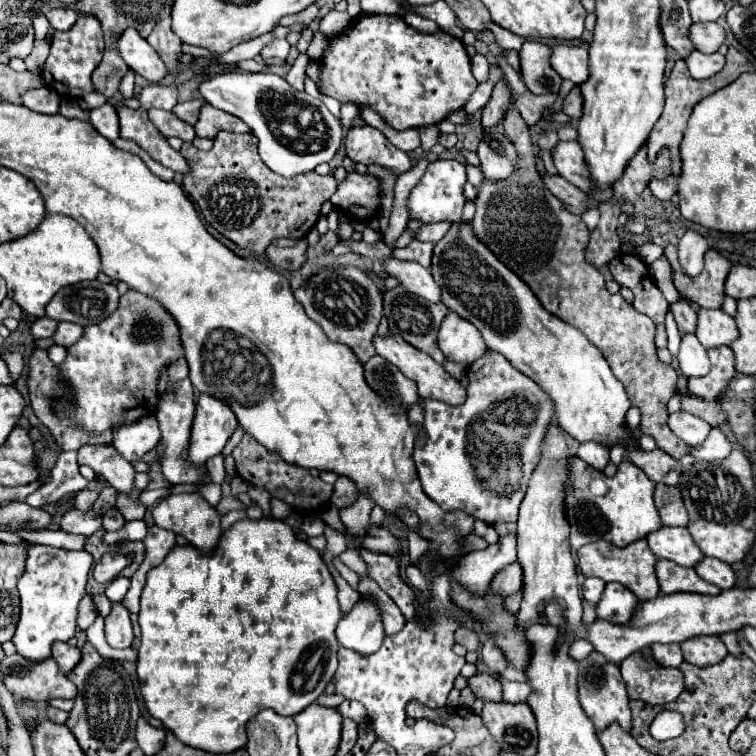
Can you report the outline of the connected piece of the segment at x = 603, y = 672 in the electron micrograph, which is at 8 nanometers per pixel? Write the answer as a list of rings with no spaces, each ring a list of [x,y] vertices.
[[[594,651],[586,659],[580,661],[580,675],[578,675],[578,697],[584,713],[592,719],[596,729],[608,727],[612,721],[618,721],[622,729],[630,731],[630,707],[628,707],[628,695],[626,685],[620,677],[620,667],[610,663],[602,653]]]

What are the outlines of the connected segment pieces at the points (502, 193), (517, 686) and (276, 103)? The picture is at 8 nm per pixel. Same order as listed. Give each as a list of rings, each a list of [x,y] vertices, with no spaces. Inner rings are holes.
[[[510,97],[510,105],[504,115],[504,131],[520,153],[520,163],[506,181],[484,181],[480,187],[476,197],[476,215],[472,219],[474,233],[498,255],[500,261],[530,285],[546,311],[580,329],[590,343],[602,351],[612,373],[626,387],[630,403],[642,413],[640,433],[654,437],[658,449],[680,459],[688,453],[688,445],[682,443],[666,423],[666,403],[674,395],[678,373],[656,357],[652,319],[632,309],[620,293],[608,293],[600,271],[586,263],[584,249],[590,231],[578,215],[564,209],[564,205],[546,189],[542,175],[534,165],[534,145],[530,141],[528,125],[514,107],[514,97]]]
[[[498,677],[502,683],[502,691],[504,691],[504,701],[508,703],[524,703],[526,697],[532,693],[528,683],[518,683],[518,681],[508,681],[504,677]]]
[[[218,73],[202,81],[198,91],[210,105],[240,117],[252,129],[260,141],[258,153],[262,161],[282,177],[294,177],[312,171],[320,163],[328,163],[342,145],[342,125],[328,107],[308,93],[298,93],[276,73]],[[308,109],[314,113],[314,125],[302,125],[298,119]]]

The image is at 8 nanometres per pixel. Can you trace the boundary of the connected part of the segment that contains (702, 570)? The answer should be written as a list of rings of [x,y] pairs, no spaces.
[[[704,557],[702,561],[698,561],[698,565],[694,565],[694,571],[708,583],[720,587],[720,589],[730,589],[734,585],[734,571],[728,563],[720,561],[720,559],[708,559]]]

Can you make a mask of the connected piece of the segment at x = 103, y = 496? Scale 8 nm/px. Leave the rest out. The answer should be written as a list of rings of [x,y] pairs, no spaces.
[[[107,487],[100,491],[98,499],[96,499],[92,510],[95,513],[105,513],[108,509],[115,507],[117,492],[113,487]]]

